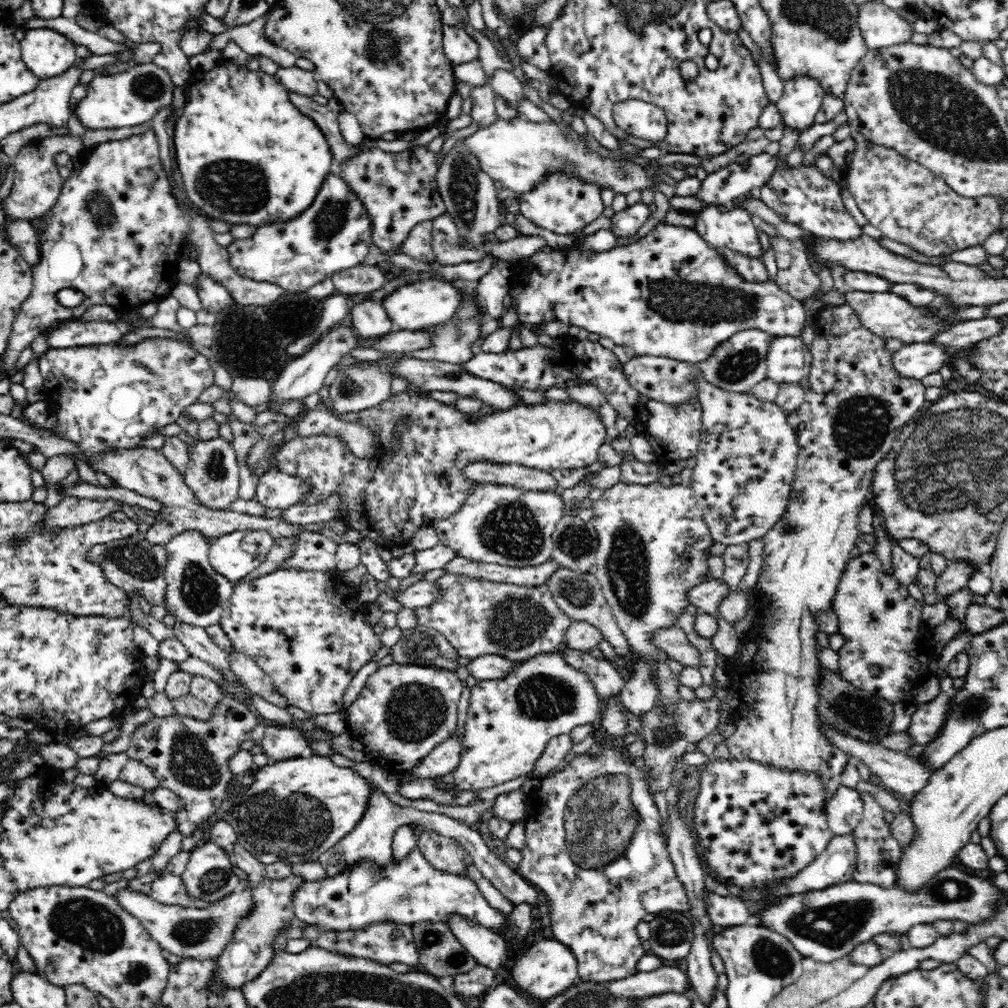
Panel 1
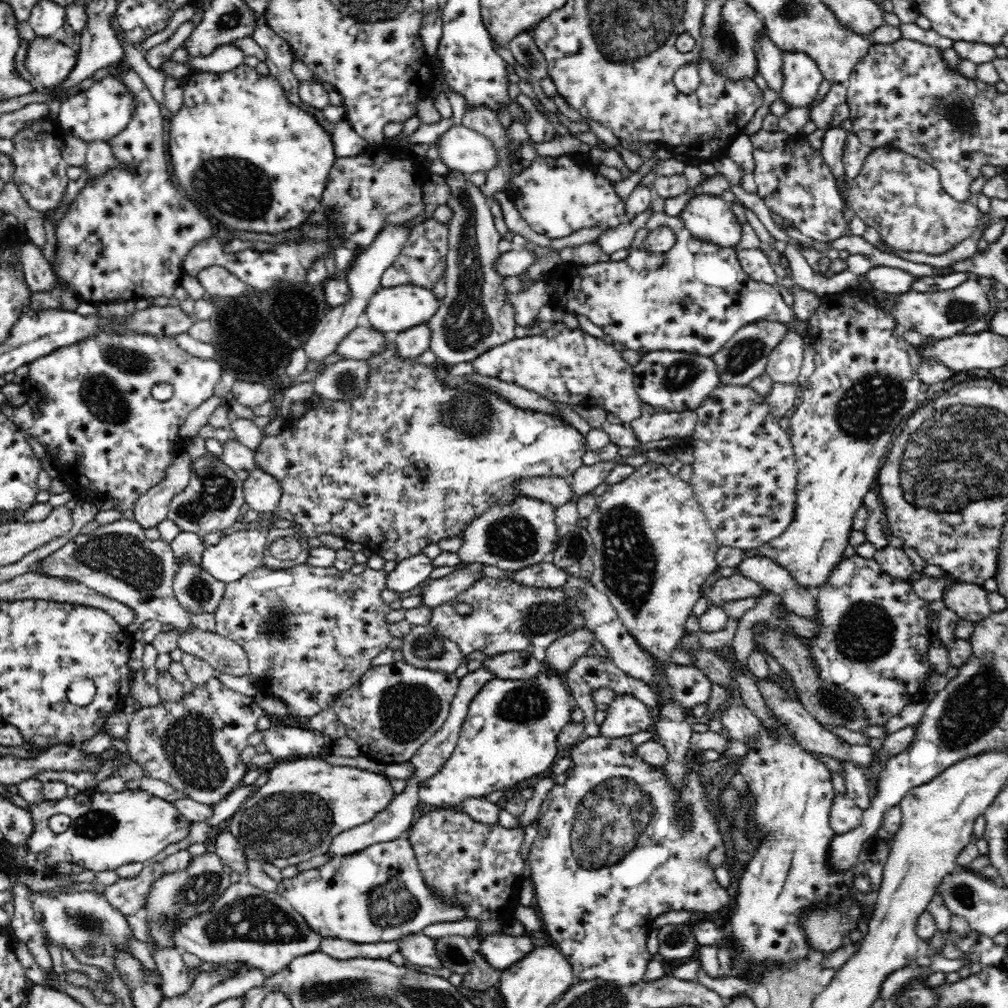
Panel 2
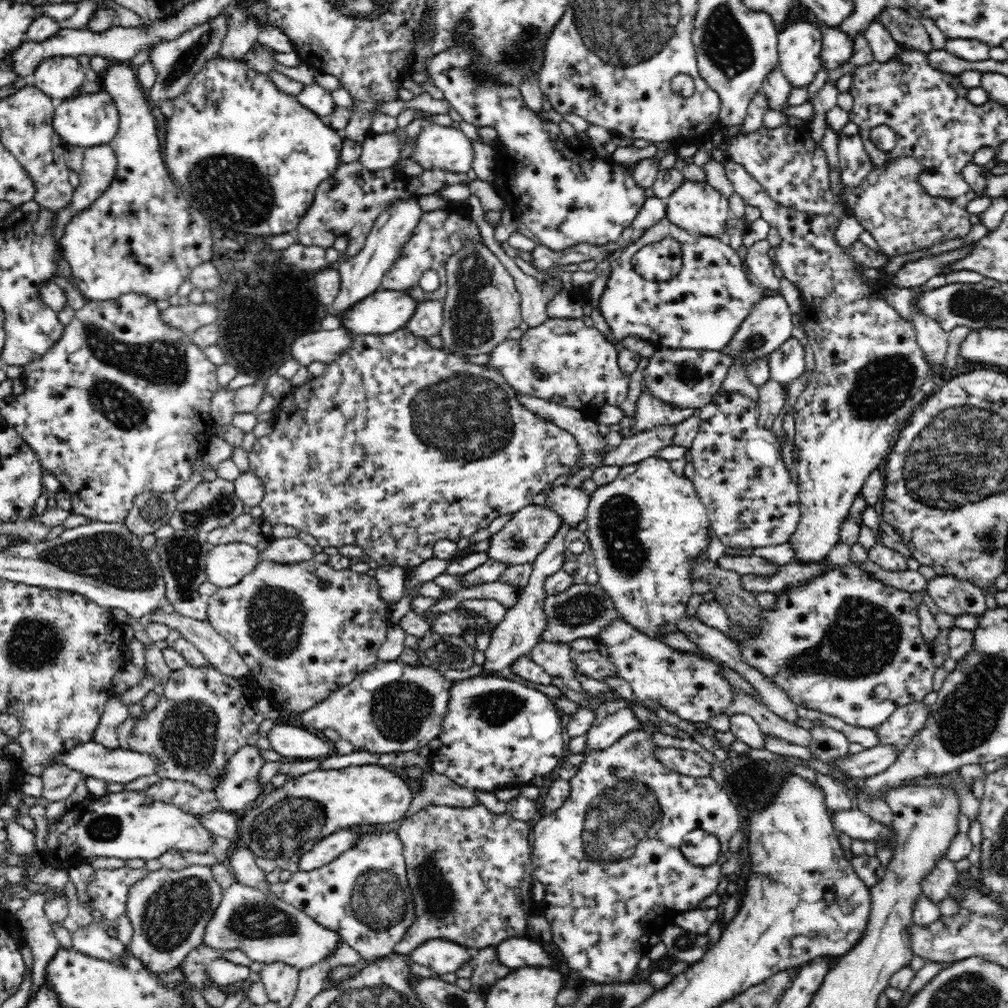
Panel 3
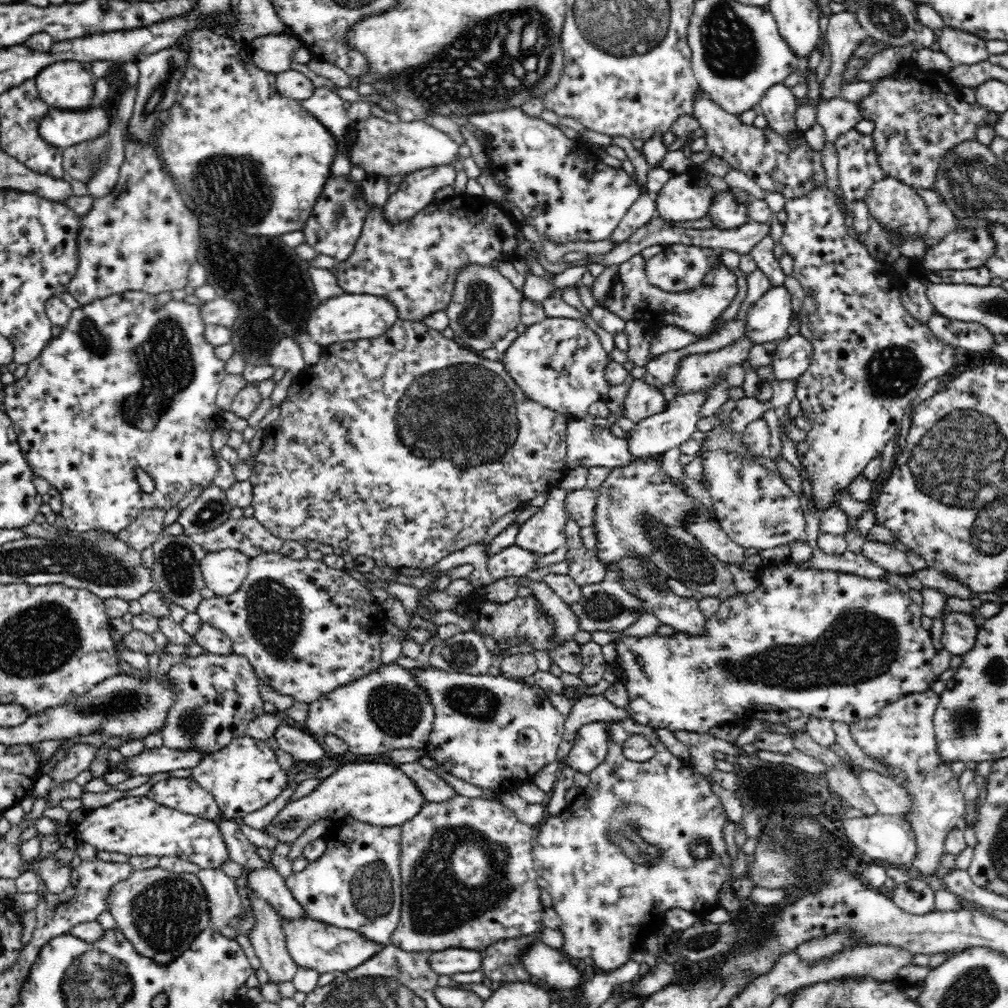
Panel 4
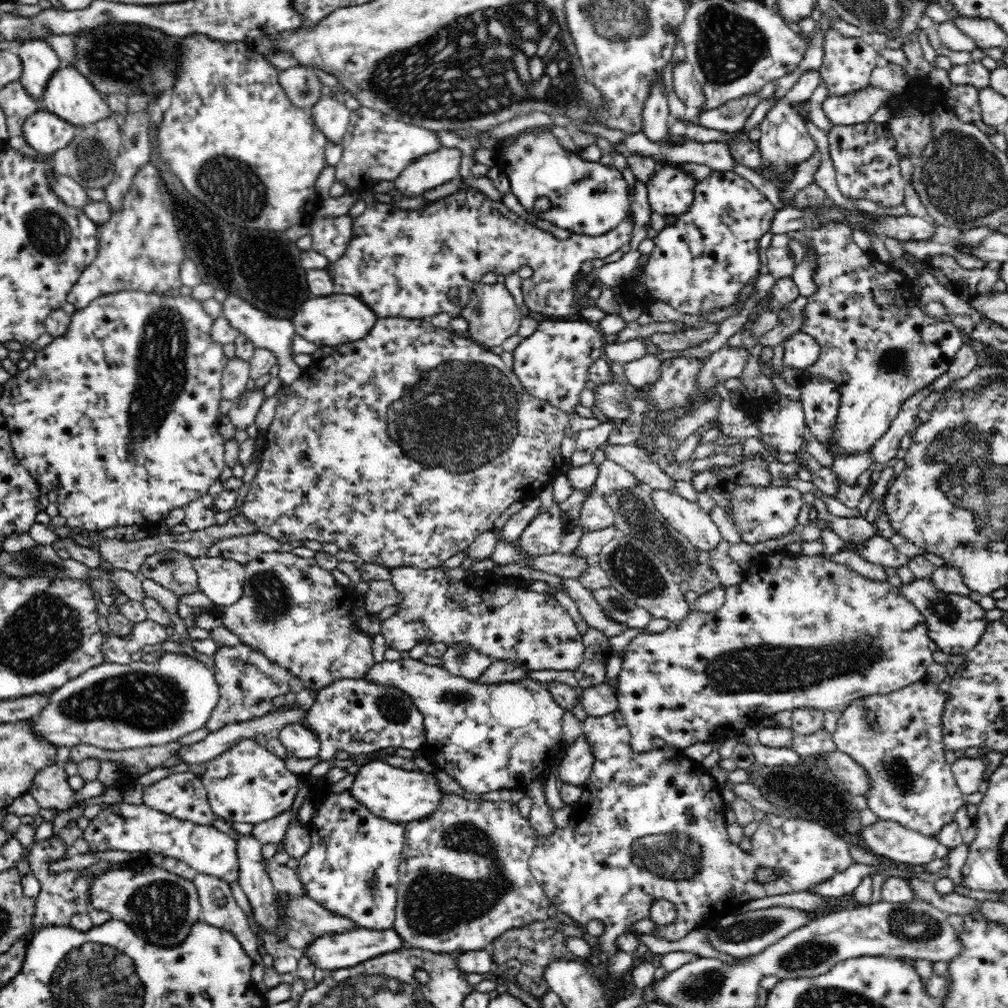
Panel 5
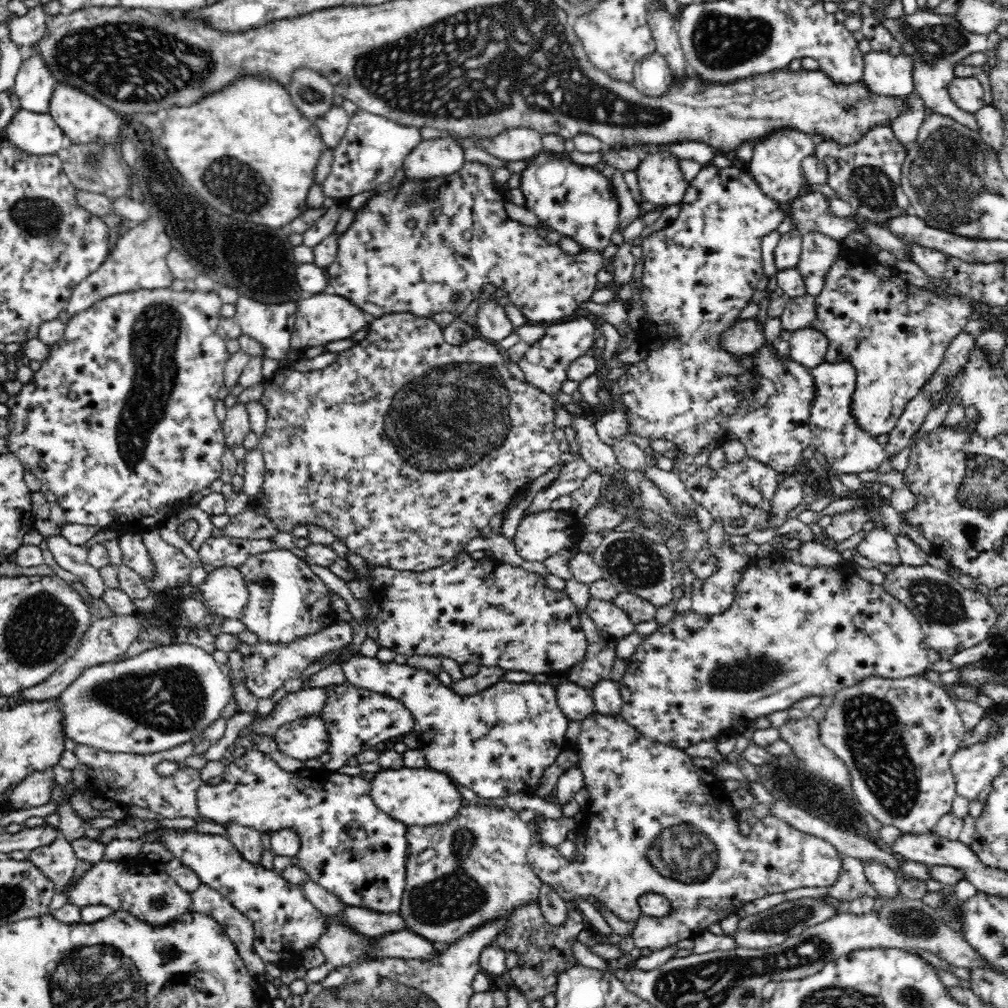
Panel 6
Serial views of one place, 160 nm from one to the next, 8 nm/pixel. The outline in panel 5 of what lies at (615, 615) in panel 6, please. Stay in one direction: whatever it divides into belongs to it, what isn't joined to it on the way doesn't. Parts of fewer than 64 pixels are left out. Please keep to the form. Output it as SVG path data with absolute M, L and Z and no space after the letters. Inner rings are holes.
M566 578L564 585L568 589L568 594L578 605L579 612L590 627L598 629L608 637L618 636L627 630L628 626L624 622L612 619L609 613L594 599L592 591L587 590L579 580Z

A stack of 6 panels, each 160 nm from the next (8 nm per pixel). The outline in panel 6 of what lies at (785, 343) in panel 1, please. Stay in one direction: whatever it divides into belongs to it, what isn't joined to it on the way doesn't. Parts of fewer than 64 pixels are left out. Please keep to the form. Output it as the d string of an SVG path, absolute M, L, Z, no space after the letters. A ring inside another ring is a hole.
M814 326L796 330L789 339L789 354L806 368L821 365L827 357L828 337Z

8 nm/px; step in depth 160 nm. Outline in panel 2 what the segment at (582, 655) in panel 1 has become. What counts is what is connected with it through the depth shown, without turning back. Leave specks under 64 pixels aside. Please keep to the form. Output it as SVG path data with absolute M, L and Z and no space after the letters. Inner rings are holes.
M596 654L590 656L584 655L577 658L576 664L568 670L564 682L569 688L568 691L572 693L575 706L583 710L583 723L585 724L584 737L599 735L599 725L594 721L594 712L596 712L597 708L594 706L594 701L592 701L592 692L596 688L610 688L617 695L633 695L638 701L655 711L658 709L658 706L661 706L661 696L659 696L658 691L646 685L644 682L639 682L636 678L631 678L623 673L620 668L614 665L614 662L608 656Z

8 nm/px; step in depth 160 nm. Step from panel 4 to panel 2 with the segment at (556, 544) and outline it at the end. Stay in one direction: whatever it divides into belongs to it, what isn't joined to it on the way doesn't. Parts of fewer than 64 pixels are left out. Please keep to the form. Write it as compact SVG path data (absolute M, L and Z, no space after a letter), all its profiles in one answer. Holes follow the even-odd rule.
M522 495L515 498L515 501L511 503L494 505L481 517L474 519L470 526L462 531L462 536L459 536L464 541L464 545L457 554L459 555L459 560L464 565L481 563L484 566L490 565L514 572L547 560L555 546L556 534L555 508L546 502Z

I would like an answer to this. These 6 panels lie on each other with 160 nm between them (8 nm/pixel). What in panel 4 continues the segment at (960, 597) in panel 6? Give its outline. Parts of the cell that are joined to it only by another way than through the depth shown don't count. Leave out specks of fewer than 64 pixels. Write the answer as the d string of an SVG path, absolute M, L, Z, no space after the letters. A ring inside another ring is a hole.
M942 612L939 618L943 622L941 643L951 655L962 656L975 645L979 622L972 614L964 612Z

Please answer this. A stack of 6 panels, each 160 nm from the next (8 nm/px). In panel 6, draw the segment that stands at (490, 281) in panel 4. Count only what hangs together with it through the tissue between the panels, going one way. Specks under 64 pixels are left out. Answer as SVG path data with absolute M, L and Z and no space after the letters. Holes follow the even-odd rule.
M488 296L485 302L480 303L475 329L478 337L496 344L515 330L504 313L503 305L494 296Z

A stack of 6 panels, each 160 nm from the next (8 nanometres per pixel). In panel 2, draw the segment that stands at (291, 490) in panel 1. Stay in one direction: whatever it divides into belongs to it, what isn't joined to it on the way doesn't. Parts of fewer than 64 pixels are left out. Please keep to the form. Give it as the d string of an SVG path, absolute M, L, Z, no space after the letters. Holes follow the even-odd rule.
M262 469L248 471L248 476L242 480L242 490L245 505L256 512L271 514L280 500L280 485L278 481Z

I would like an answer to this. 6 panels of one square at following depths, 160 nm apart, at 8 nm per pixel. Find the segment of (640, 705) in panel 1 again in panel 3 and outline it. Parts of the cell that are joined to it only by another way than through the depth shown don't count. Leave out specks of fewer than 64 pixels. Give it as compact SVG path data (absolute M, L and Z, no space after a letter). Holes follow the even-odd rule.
M610 701L595 707L596 718L586 734L584 754L596 753L612 746L618 738L641 728L640 721L624 701Z

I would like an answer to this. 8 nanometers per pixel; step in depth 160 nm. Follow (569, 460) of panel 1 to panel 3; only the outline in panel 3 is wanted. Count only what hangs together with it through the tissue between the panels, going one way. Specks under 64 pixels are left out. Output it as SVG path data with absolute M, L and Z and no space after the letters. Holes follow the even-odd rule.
M408 326L391 334L353 336L346 350L342 350L334 360L324 363L322 374L310 376L303 385L291 387L279 400L276 415L271 421L272 432L259 438L249 452L249 472L262 481L264 489L258 504L262 518L274 526L286 525L306 532L318 541L320 547L354 545L362 548L366 560L376 561L379 566L400 566L405 570L434 558L433 548L440 540L450 540L459 545L468 543L474 533L487 528L494 518L528 506L536 494L544 491L556 478L567 474L576 464L578 443L574 436L522 406L517 399L518 394L489 364L473 364L461 354L433 347L428 339L408 331Z

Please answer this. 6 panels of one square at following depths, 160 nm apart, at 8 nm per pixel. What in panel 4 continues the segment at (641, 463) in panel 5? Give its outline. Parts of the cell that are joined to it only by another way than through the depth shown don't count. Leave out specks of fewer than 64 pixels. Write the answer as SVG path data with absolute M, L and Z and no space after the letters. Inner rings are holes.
M569 418L567 424L567 468L602 465L608 468L628 466L639 461L629 449L629 442L616 437L606 427L594 425L589 418Z

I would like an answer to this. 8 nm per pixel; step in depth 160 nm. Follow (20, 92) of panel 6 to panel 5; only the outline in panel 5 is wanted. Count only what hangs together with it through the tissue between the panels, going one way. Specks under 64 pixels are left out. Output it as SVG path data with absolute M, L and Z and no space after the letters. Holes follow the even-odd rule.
M28 41L15 53L22 66L19 84L30 99L44 100L50 78L63 66L57 52L44 41Z

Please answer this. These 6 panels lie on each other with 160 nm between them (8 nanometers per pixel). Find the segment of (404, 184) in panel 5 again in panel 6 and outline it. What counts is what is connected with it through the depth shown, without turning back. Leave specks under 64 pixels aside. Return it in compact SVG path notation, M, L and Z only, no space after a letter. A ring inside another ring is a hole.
M456 137L424 138L402 167L407 178L436 178L458 172L464 162L465 150Z

